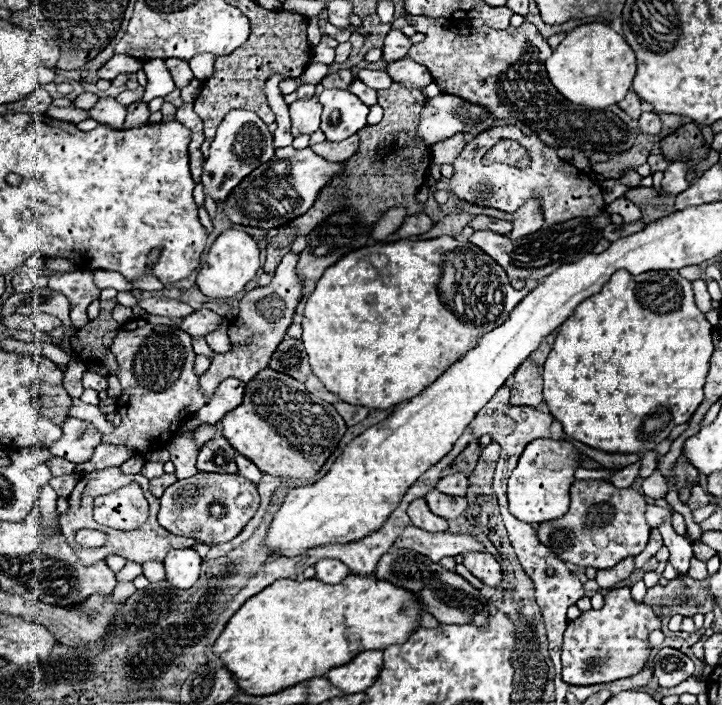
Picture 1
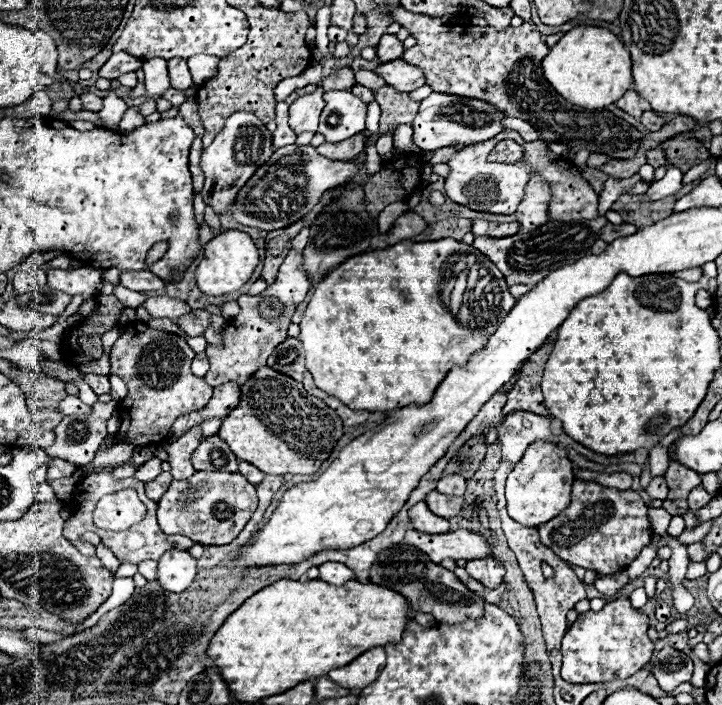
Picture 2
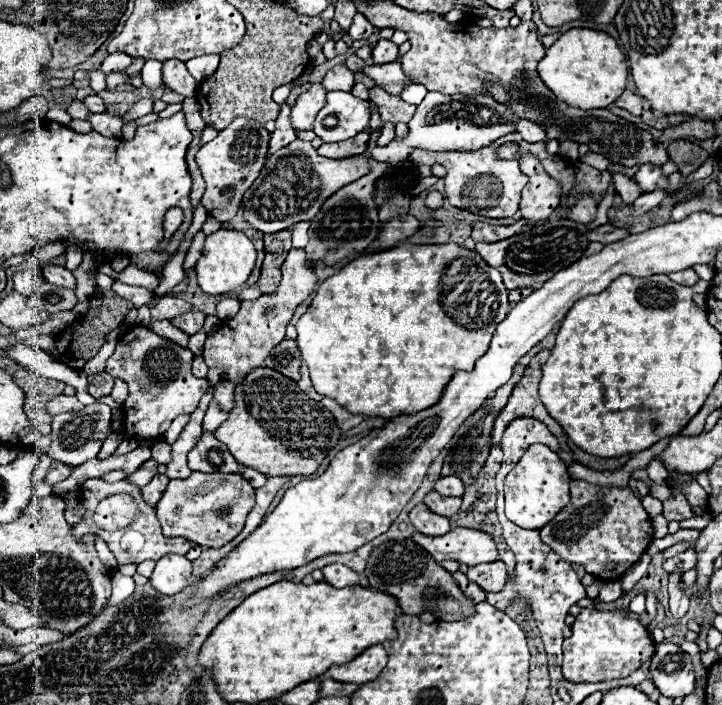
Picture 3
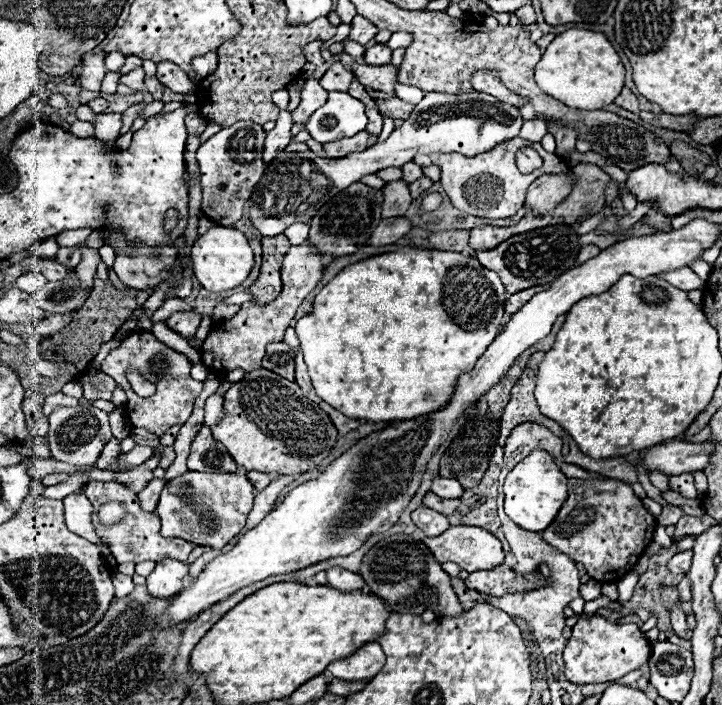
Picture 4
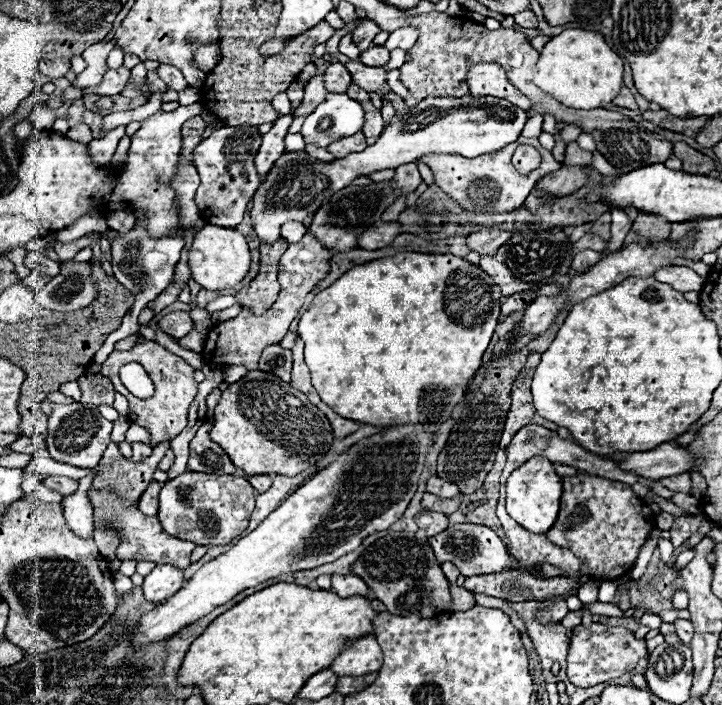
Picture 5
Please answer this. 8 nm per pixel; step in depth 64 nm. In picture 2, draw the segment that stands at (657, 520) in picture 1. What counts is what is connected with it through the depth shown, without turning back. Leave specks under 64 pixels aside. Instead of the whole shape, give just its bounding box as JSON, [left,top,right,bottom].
[648,508,672,536]

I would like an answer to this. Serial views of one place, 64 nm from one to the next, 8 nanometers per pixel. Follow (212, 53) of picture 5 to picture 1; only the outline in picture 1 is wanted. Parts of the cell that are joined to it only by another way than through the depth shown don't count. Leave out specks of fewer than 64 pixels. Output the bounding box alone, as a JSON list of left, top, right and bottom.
[188,54,216,82]

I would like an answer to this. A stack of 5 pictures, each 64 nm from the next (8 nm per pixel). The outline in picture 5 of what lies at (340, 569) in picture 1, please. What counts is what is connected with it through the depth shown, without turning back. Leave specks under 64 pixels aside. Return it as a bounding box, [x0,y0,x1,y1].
[332,574,370,598]

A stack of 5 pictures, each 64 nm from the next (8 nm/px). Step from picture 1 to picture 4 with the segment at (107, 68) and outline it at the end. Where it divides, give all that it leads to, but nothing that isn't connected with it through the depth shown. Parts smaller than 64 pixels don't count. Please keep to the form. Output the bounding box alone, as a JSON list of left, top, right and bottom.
[104,52,124,72]

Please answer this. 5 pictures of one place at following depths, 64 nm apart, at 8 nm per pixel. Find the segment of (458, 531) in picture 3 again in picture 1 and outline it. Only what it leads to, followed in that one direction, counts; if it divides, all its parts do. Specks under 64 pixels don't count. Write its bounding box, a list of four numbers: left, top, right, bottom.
[396,526,484,562]

